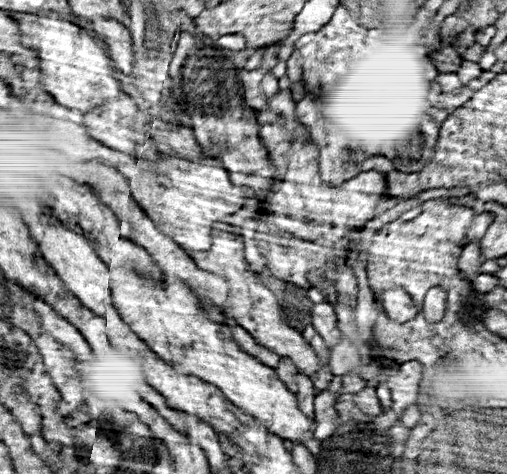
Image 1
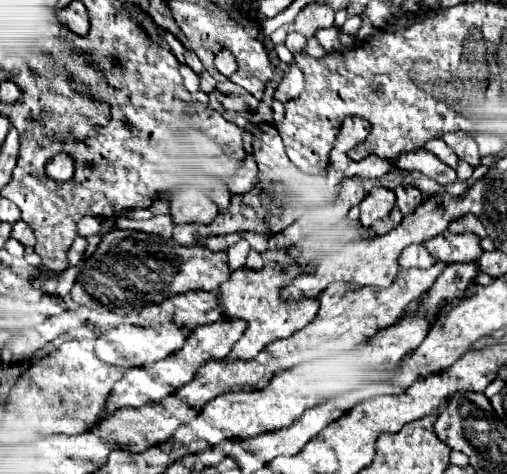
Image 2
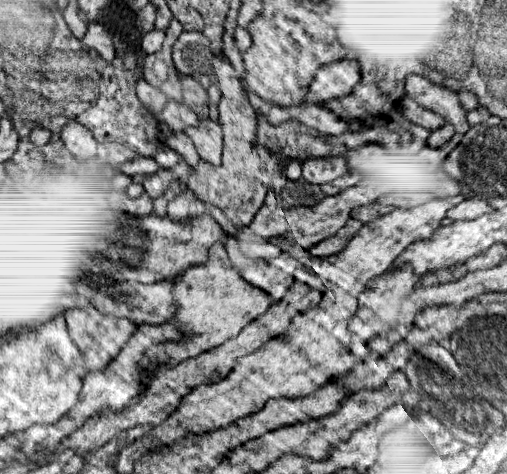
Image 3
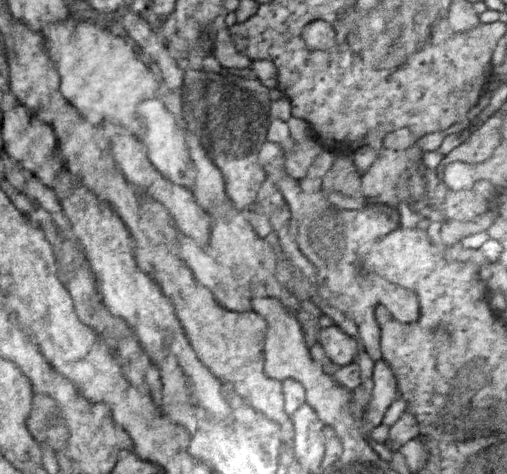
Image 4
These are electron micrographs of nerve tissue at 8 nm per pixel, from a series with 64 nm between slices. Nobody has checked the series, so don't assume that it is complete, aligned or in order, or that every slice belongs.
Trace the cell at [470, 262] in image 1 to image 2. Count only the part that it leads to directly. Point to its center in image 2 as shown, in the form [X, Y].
[314, 49]

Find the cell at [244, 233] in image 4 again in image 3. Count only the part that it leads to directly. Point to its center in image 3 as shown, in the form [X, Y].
[213, 308]

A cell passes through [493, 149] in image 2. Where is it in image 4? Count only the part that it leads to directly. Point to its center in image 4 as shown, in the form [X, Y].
[415, 451]

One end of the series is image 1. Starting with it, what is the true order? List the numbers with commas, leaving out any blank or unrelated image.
1, 3, 2, 4

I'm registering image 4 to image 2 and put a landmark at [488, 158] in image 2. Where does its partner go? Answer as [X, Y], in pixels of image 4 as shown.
[396, 457]

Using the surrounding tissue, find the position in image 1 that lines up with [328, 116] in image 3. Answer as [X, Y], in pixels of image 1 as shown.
[368, 309]

